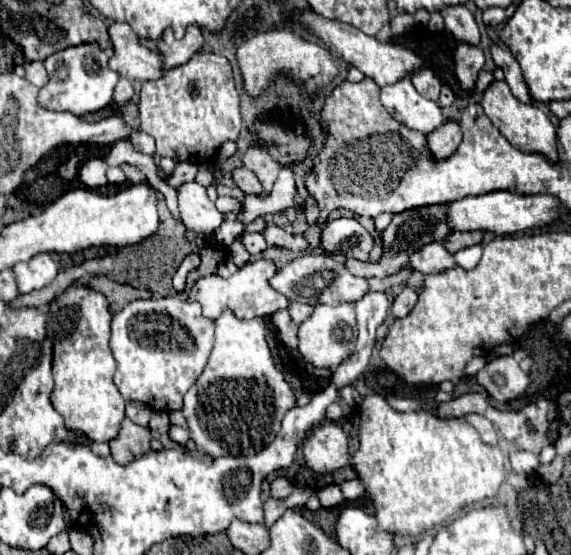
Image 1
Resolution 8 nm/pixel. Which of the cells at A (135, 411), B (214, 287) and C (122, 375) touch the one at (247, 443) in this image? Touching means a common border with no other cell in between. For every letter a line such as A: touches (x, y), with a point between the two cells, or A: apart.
A: apart
B: touches (236, 316)
C: touches (203, 369)

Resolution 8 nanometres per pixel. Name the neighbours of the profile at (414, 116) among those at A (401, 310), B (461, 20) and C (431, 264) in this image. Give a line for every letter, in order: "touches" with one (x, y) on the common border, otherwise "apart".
A: apart
B: apart
C: apart

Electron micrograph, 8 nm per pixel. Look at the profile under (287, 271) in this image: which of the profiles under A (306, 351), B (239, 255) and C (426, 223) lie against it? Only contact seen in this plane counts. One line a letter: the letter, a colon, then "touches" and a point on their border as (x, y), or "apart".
A: touches (333, 305)
B: apart
C: touches (352, 273)

